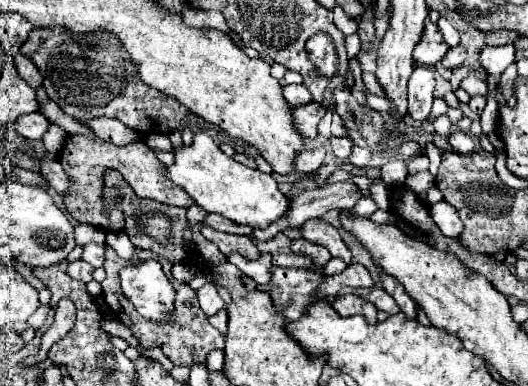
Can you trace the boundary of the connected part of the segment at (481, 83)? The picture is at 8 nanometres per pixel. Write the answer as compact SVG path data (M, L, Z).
M467 76L463 82L461 82L461 88L465 88L471 96L489 96L489 86L487 86L487 80L485 78L479 78L479 76Z

